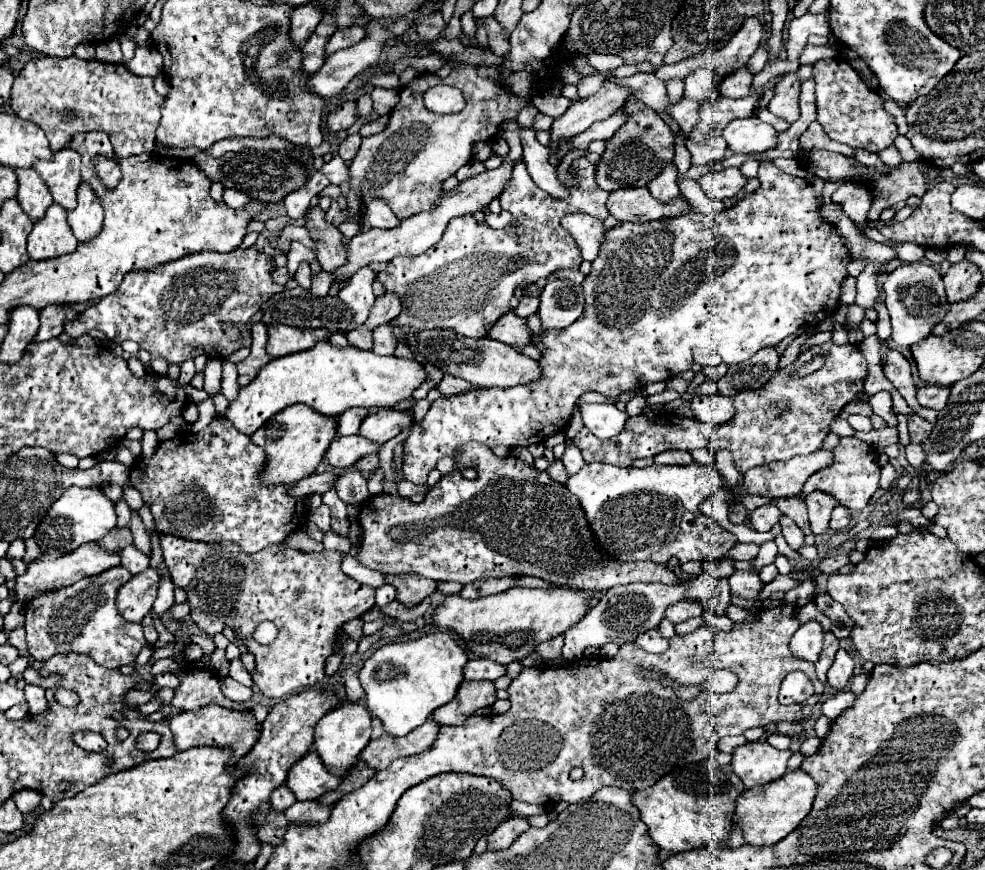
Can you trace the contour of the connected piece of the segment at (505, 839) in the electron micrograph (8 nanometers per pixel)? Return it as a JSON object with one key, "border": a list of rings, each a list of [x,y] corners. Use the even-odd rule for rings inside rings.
{"border":[[[514,814],[514,816],[502,820],[498,824],[498,828],[488,836],[488,850],[508,848],[512,844],[512,840],[516,836],[520,836],[522,832],[526,832],[528,828],[530,828],[528,816],[522,816],[522,814]]]}

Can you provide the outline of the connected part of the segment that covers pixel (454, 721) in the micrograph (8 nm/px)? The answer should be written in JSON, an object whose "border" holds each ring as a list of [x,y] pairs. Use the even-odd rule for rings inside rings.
{"border":[[[462,682],[456,698],[450,700],[450,704],[444,704],[444,708],[438,708],[432,712],[432,720],[440,726],[460,726],[470,718],[476,710],[492,706],[496,702],[494,696],[496,688],[492,682]]]}

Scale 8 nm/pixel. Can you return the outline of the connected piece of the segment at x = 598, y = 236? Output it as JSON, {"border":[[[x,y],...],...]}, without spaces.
{"border":[[[568,214],[562,220],[562,226],[570,232],[570,236],[576,240],[580,246],[582,260],[594,262],[604,238],[604,228],[602,222],[588,216],[588,214]]]}

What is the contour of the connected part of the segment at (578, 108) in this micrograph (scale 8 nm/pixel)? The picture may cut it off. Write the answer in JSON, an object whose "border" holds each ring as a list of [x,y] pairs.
{"border":[[[606,80],[596,94],[592,94],[586,100],[574,102],[552,124],[550,154],[556,152],[556,140],[560,140],[564,136],[566,138],[568,136],[576,136],[576,134],[584,132],[586,128],[590,128],[594,122],[606,120],[608,116],[612,116],[612,112],[616,112],[618,108],[624,106],[624,102],[630,96],[628,92],[630,92],[630,88],[626,88],[622,84],[616,84],[612,80]]]}

